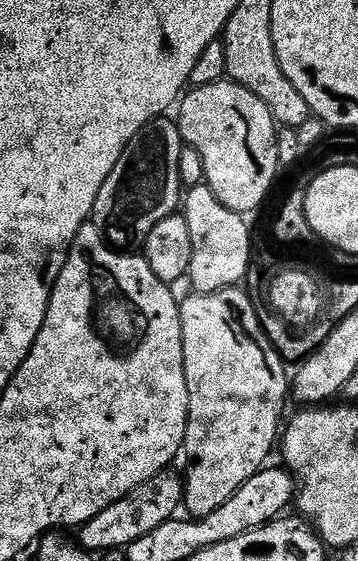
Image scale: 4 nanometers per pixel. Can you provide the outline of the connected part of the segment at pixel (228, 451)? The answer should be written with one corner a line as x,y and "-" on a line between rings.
241,289
206,295
189,293
186,299
180,300
179,306
189,394
189,420
183,448
183,507
193,519
202,519
215,513
219,505
227,505
238,489
270,462
269,454
272,451
274,454
283,427
281,414
285,411
285,398
288,400
291,395
291,375
285,372
285,360
265,336
252,298

